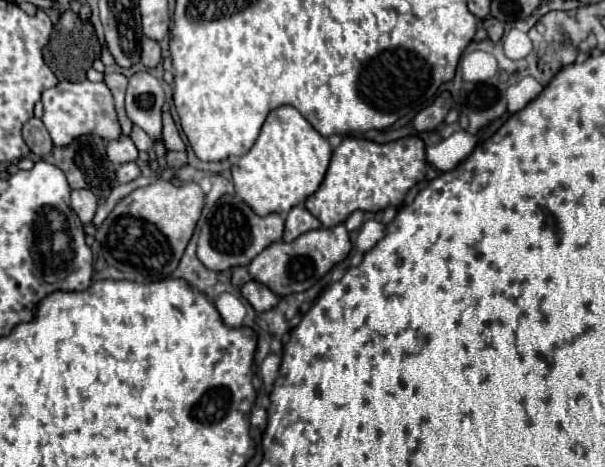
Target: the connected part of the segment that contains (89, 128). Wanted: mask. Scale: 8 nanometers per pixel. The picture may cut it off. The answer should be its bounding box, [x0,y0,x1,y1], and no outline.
[43,82,121,146]

